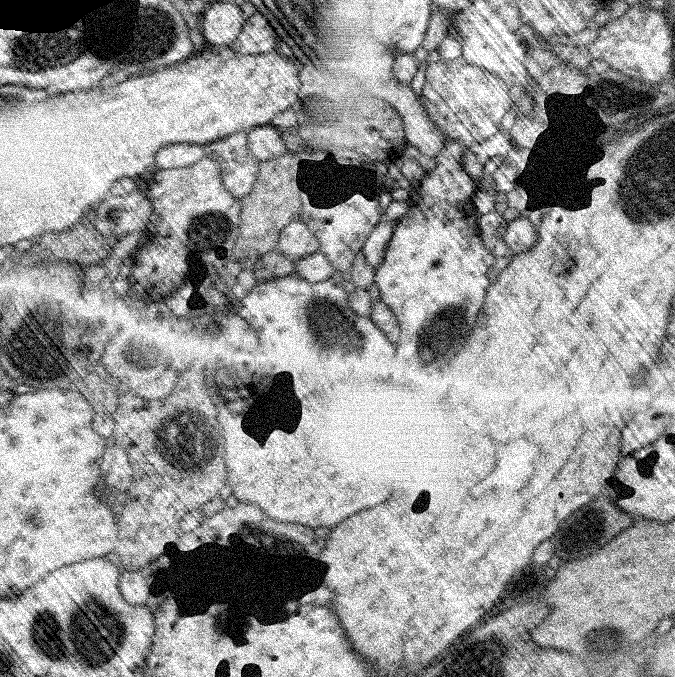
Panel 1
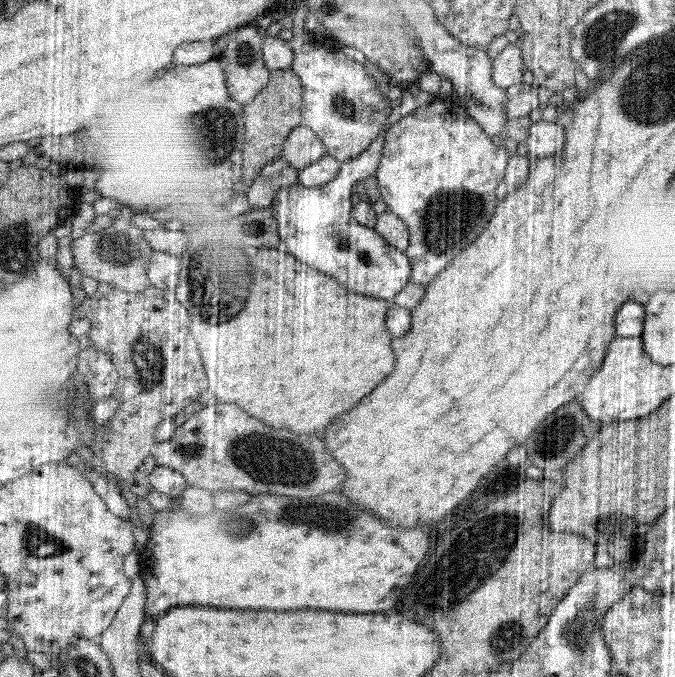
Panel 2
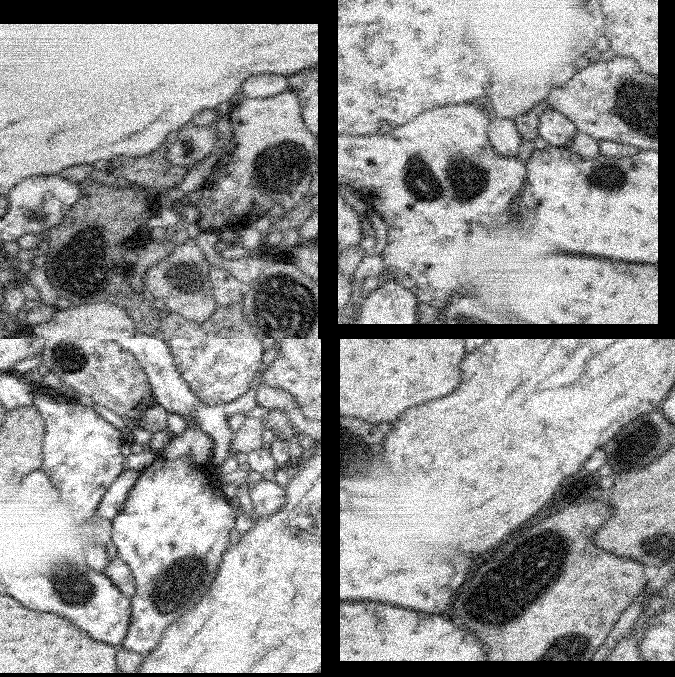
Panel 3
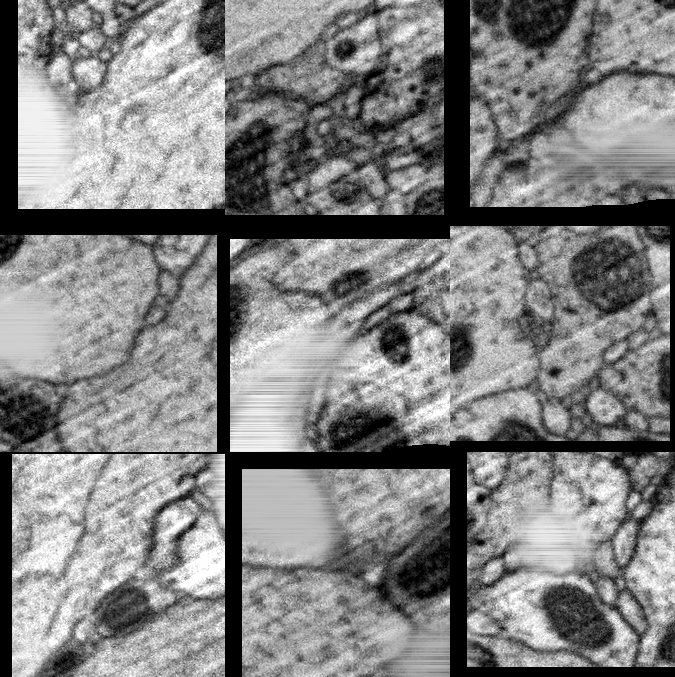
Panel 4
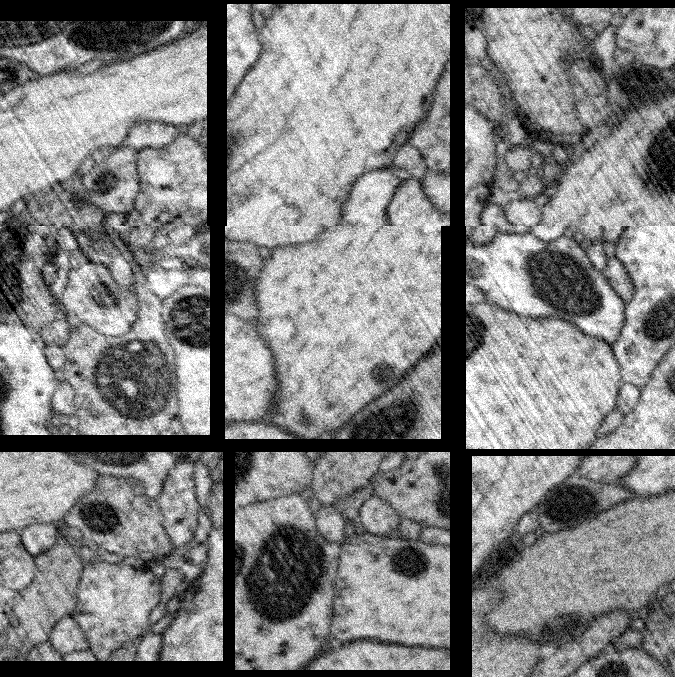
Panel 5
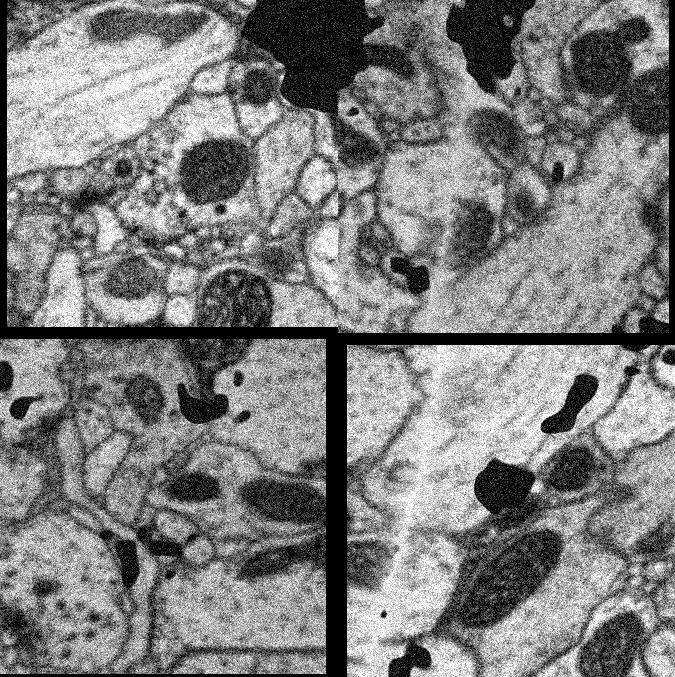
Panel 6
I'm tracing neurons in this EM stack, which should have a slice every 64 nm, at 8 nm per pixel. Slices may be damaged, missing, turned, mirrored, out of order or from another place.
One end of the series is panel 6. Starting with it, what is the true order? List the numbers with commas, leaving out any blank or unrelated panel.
6, 2, 3, 1, 4, 5

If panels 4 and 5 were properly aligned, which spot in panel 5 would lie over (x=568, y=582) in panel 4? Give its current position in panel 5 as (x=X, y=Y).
(x=556, y=252)

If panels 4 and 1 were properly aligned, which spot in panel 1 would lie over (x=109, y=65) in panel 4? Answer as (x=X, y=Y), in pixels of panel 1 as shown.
(x=535, y=225)

